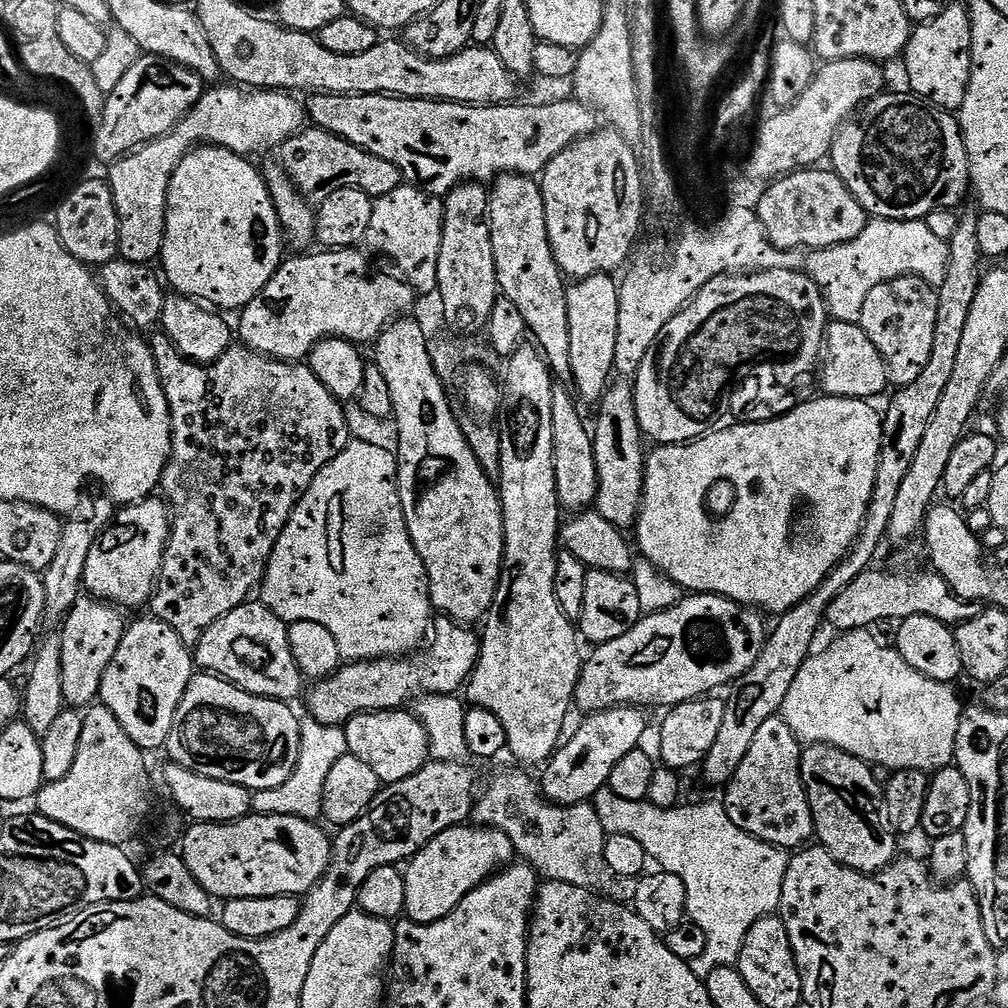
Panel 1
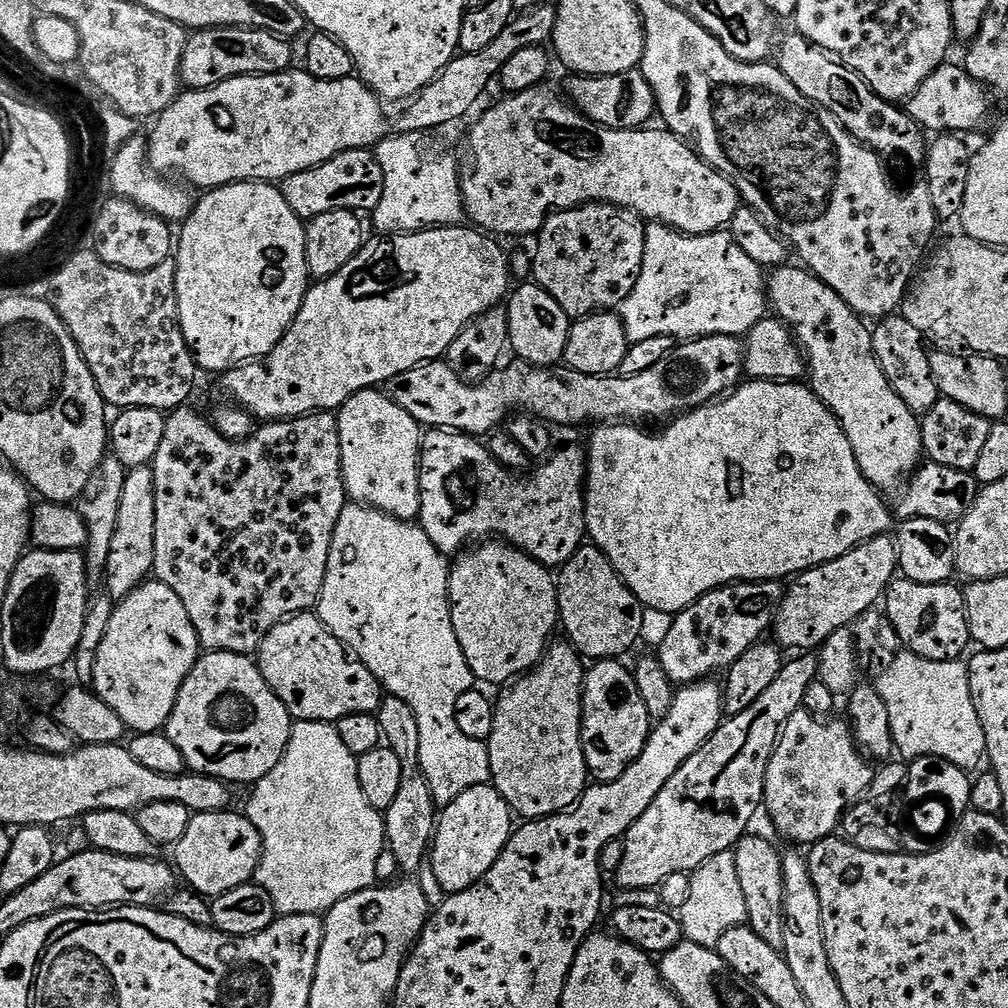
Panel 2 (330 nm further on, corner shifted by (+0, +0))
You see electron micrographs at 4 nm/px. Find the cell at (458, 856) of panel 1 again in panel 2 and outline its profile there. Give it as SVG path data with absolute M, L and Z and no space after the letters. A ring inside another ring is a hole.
M491 783L479 784L454 798L439 813L436 821L436 834L430 845L430 859L434 875L446 894L461 892L498 862L498 854L506 846L514 831L514 813L502 798L500 788Z

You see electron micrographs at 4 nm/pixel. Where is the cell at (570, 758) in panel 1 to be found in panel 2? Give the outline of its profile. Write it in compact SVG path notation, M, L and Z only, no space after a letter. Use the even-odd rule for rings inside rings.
M759 580L753 584L728 584L725 588L716 588L707 592L698 602L694 602L686 610L675 613L672 617L670 634L660 643L658 658L662 662L662 670L671 678L673 685L697 684L700 680L715 677L715 672L723 673L731 668L746 650L761 643L764 631L773 627L776 609L784 599L786 588L783 583L774 580Z

